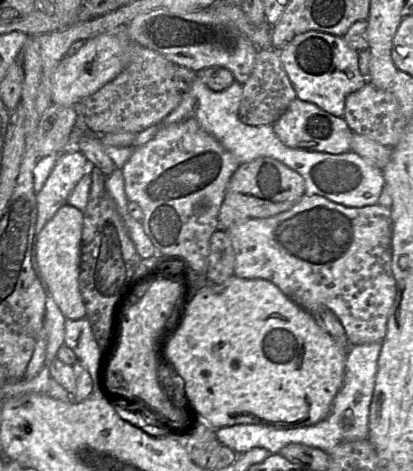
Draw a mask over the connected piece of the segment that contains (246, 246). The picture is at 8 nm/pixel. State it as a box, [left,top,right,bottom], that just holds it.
[227,195,396,345]

